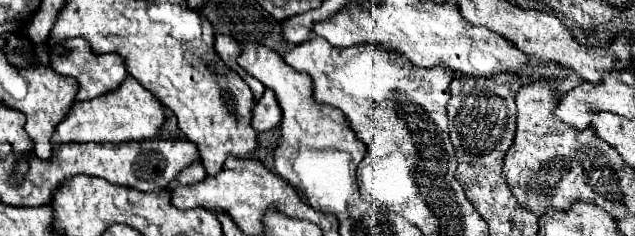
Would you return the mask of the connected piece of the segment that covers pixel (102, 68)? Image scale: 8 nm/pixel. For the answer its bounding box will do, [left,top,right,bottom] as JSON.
[52,38,126,100]

